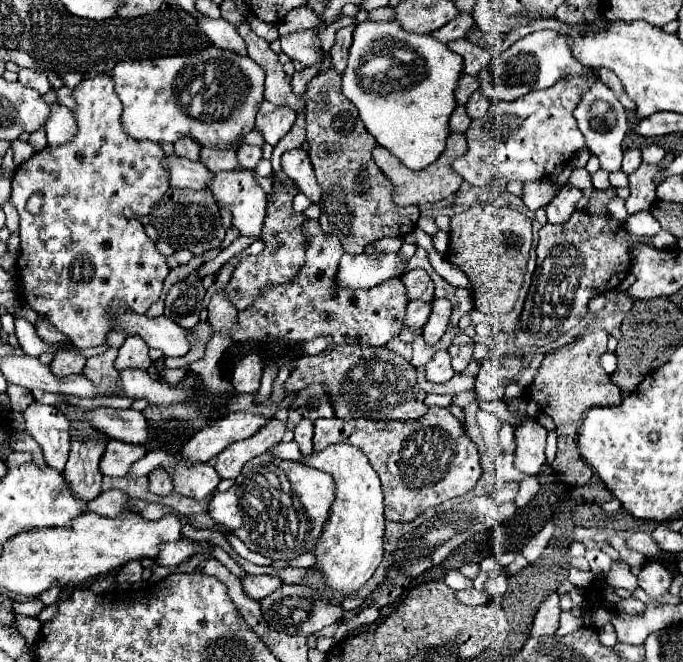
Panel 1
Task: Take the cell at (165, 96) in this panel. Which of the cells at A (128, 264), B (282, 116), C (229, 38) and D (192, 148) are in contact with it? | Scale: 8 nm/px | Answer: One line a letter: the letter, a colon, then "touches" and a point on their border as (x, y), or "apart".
A: touches (121, 115)
B: touches (257, 112)
C: touches (228, 50)
D: touches (191, 138)

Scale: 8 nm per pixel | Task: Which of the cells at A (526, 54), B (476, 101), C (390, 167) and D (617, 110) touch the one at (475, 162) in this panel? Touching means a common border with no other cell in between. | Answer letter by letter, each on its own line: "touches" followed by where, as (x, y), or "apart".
A: touches (525, 94)
B: touches (484, 114)
C: touches (458, 156)
D: touches (576, 119)

